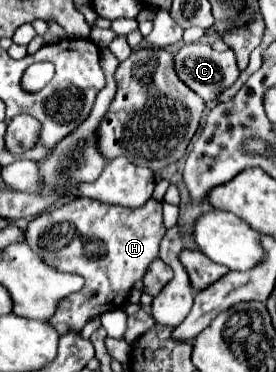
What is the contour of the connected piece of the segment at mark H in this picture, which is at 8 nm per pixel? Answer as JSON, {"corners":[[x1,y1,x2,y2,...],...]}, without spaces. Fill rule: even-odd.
{"corners":[[77,198,71,202,53,208,53,212,43,212,35,220,29,222,25,236,27,244,41,254,41,258,61,270,73,272,85,278,85,286,67,296,55,316,49,320,59,334,81,332,81,328,95,316,101,316,113,308,117,308,129,298,131,288,139,282,147,270,147,266,159,258,159,244,165,234,165,226,161,220,161,202,149,200,141,208,123,208,109,206,89,198],[53,226,53,246,49,246]]}

